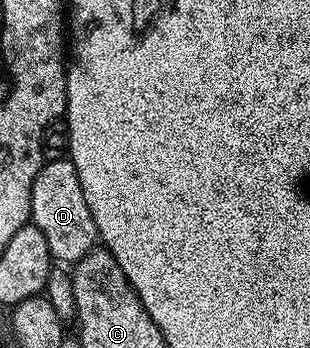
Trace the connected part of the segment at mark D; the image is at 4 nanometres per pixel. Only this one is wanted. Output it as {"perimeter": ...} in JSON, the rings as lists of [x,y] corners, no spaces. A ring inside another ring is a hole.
{"perimeter":[[[70,159],[49,161],[39,169],[37,179],[33,179],[31,192],[31,221],[45,235],[49,243],[52,258],[59,263],[80,261],[89,252],[96,241],[98,233],[93,223],[88,204],[85,203],[81,183],[77,179],[77,167]]]}

